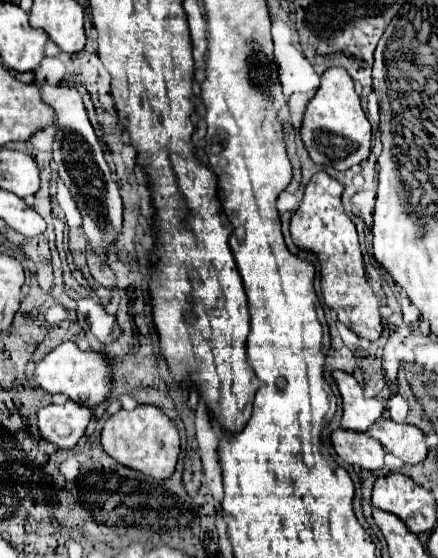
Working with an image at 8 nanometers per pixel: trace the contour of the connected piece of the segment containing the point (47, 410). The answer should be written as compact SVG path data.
M66 401L64 405L48 405L38 413L42 437L62 449L72 449L92 419L92 409L74 401Z

